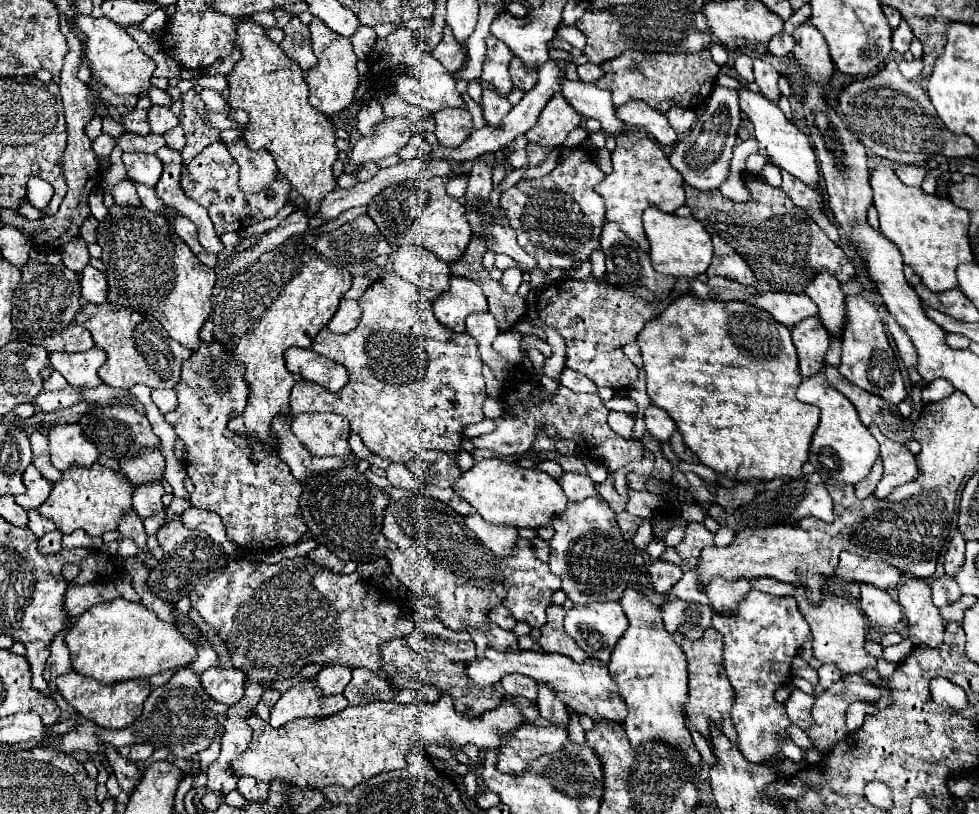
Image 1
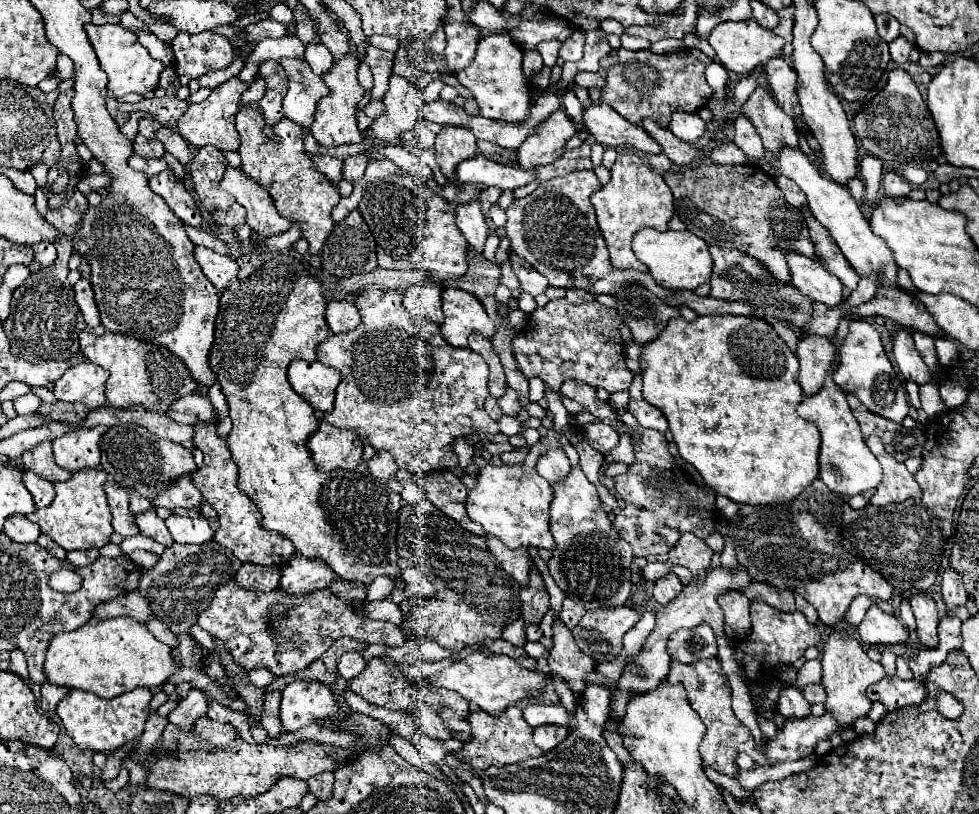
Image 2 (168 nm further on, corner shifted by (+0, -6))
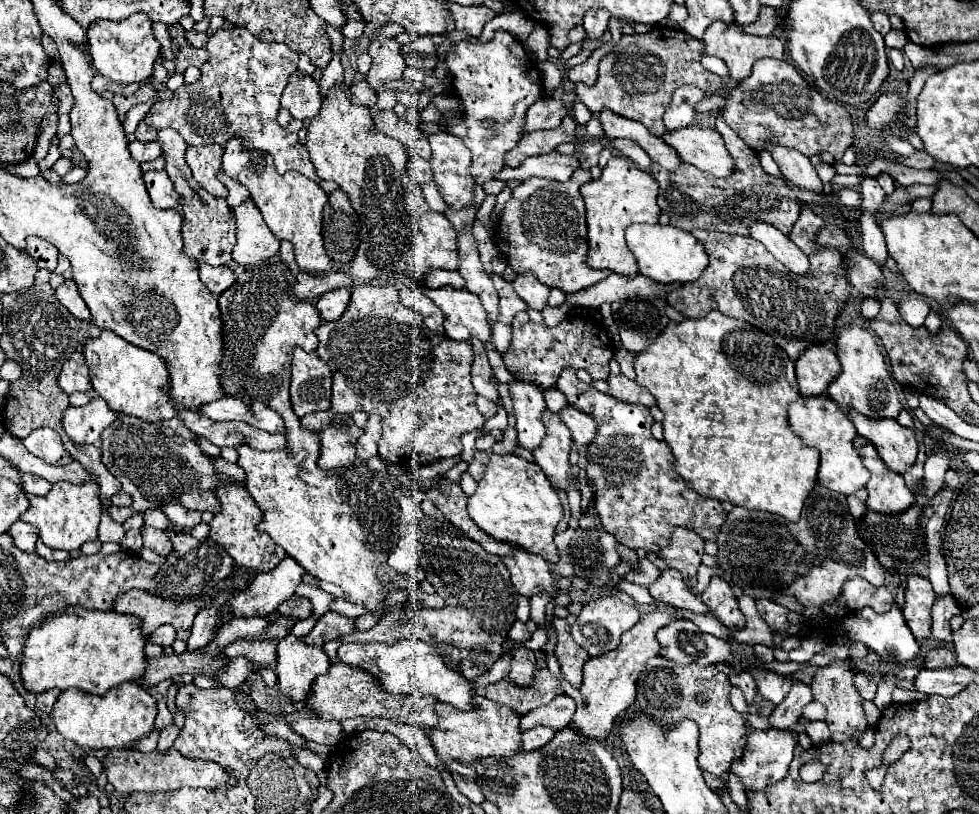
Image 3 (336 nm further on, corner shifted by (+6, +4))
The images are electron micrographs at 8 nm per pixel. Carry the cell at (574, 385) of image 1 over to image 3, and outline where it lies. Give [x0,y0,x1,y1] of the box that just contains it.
[556,369,726,553]

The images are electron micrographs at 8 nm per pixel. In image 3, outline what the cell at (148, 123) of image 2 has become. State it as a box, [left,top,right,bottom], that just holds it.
[144,27,320,183]

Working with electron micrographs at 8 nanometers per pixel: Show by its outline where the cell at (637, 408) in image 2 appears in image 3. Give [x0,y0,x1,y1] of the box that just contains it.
[608,375,656,407]

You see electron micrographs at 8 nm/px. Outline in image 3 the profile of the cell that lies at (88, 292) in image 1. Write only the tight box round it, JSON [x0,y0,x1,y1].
[56,279,90,319]

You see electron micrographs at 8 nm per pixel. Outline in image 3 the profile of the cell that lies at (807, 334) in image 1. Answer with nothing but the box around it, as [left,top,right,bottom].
[796,343,840,395]

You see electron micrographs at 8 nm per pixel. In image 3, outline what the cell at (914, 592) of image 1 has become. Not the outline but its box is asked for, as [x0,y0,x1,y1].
[904,575,934,639]

